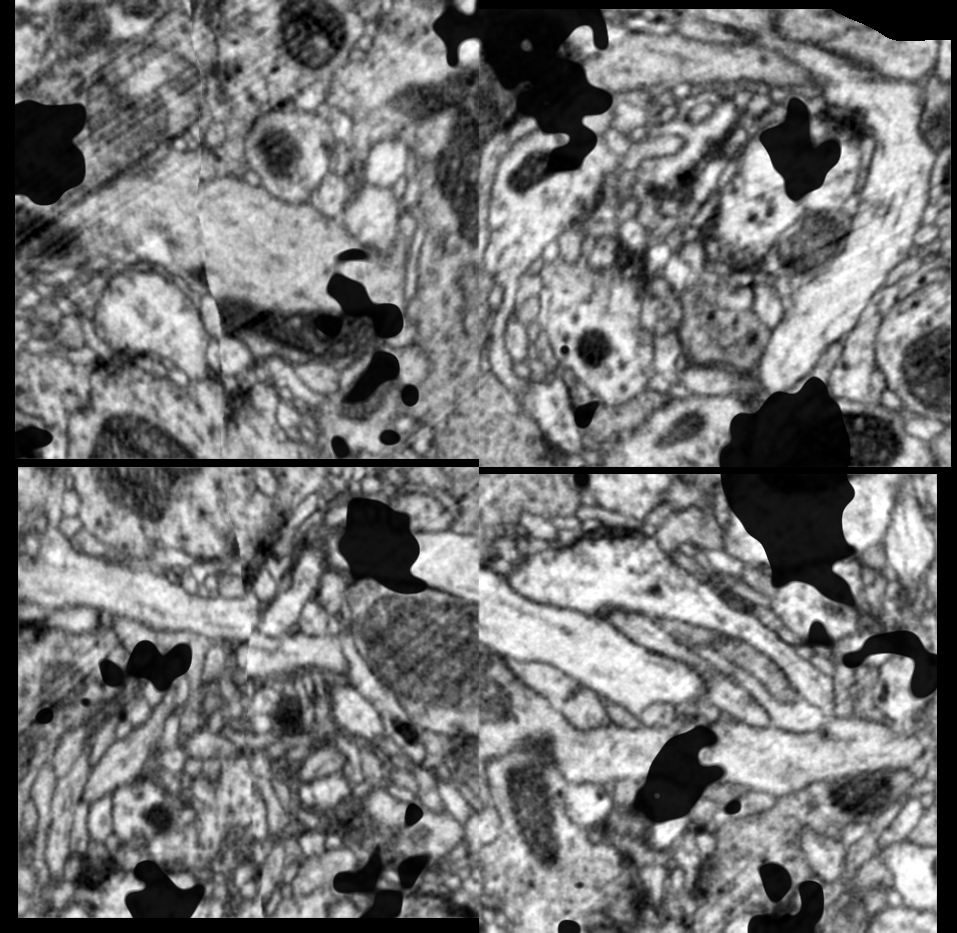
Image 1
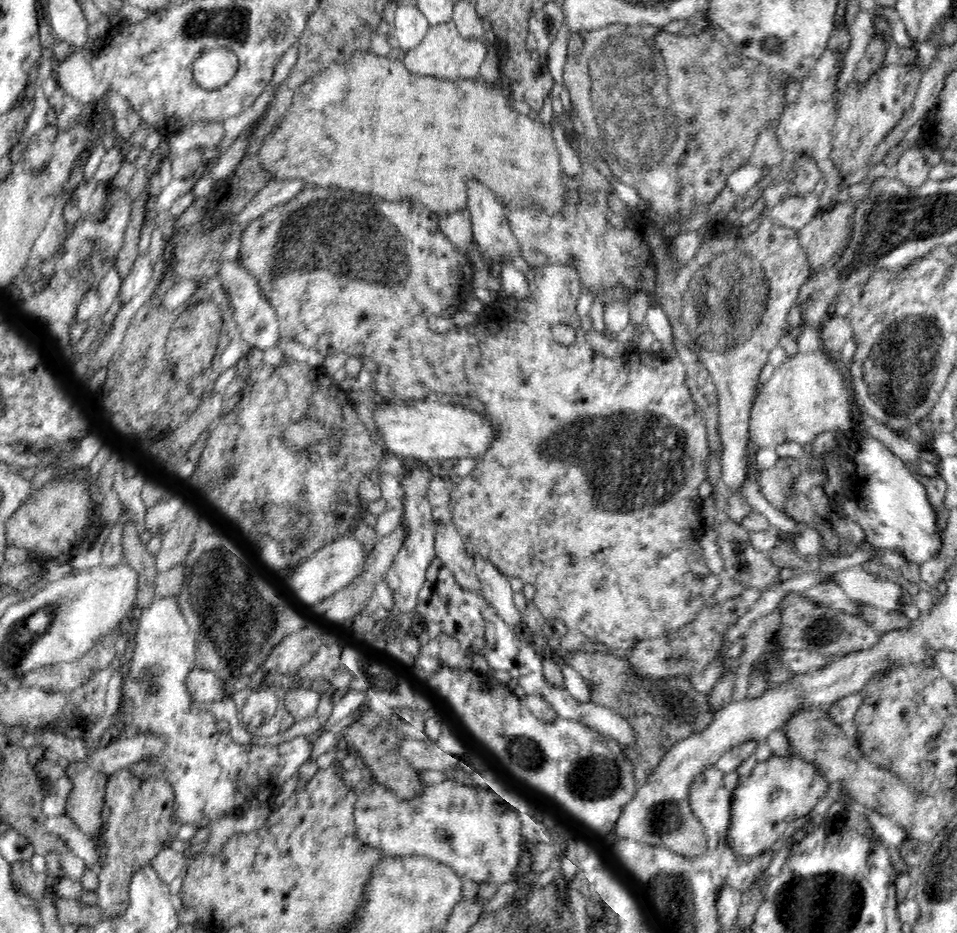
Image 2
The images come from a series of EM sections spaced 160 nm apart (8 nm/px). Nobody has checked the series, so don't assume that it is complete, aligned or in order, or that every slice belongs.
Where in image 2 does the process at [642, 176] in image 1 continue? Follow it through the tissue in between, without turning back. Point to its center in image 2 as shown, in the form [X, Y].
[68, 23]

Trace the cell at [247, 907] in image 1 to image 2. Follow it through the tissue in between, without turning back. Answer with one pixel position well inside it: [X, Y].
[473, 833]

